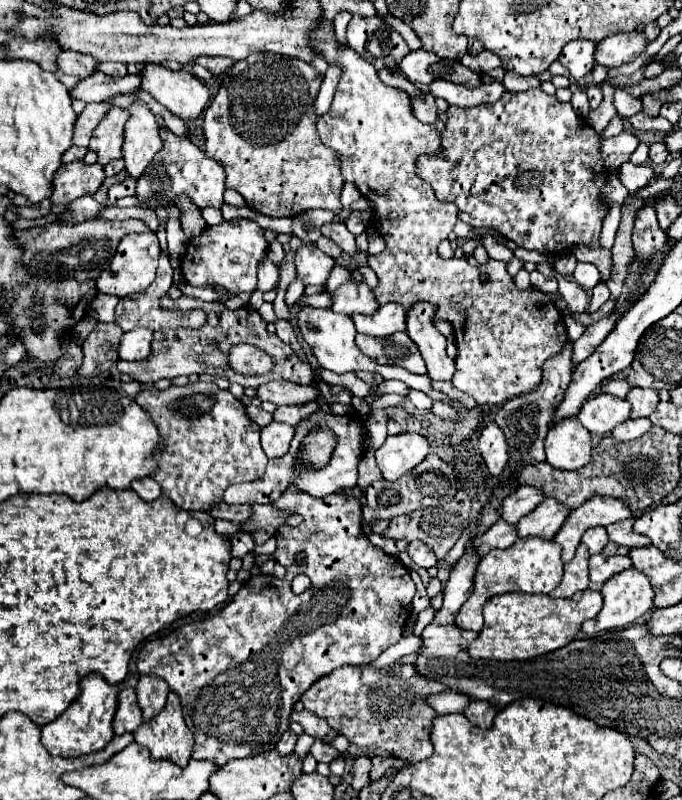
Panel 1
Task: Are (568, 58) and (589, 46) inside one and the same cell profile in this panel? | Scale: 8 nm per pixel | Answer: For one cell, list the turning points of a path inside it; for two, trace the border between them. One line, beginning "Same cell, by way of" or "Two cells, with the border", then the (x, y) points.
Same cell, by way of (580, 58)

